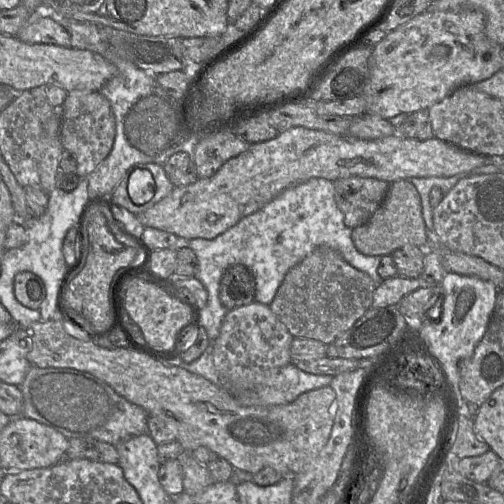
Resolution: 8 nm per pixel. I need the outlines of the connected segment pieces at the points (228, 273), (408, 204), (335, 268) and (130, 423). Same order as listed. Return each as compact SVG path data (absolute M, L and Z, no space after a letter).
M241 264L228 267L220 281L219 298L228 310L246 306L255 301L256 282L250 269Z
M400 179L390 183L382 203L370 219L352 229L352 240L360 253L369 256L384 256L391 255L404 245L414 245L424 249L428 241L427 231L418 191L409 180Z
M318 247L286 273L269 307L293 337L315 339L329 345L372 307L376 289L373 279L350 265L339 252L329 247Z
M32 366L19 389L24 399L21 416L45 424L68 439L91 438L116 446L134 436L148 434L146 410L118 395L90 373Z

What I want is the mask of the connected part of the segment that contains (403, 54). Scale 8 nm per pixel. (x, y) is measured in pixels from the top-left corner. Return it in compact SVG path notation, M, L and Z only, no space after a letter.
M424 11L407 23L386 32L380 43L373 47L369 59L368 78L360 96L365 100L365 113L390 119L401 113L428 110L455 89L481 82L502 69L500 51L503 46L491 42L485 34L485 16L481 11Z

